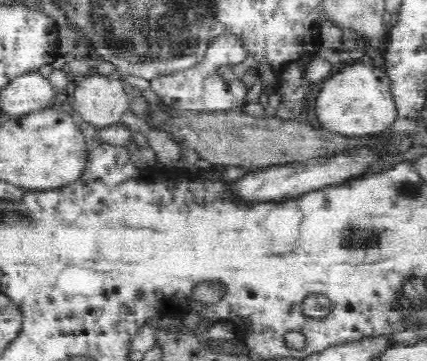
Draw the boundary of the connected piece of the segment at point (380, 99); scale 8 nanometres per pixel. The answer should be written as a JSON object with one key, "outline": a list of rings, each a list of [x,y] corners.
{"outline":[[[351,63],[329,77],[316,99],[316,115],[322,127],[345,136],[375,136],[389,129],[398,117],[391,80],[383,69],[363,63]]]}

